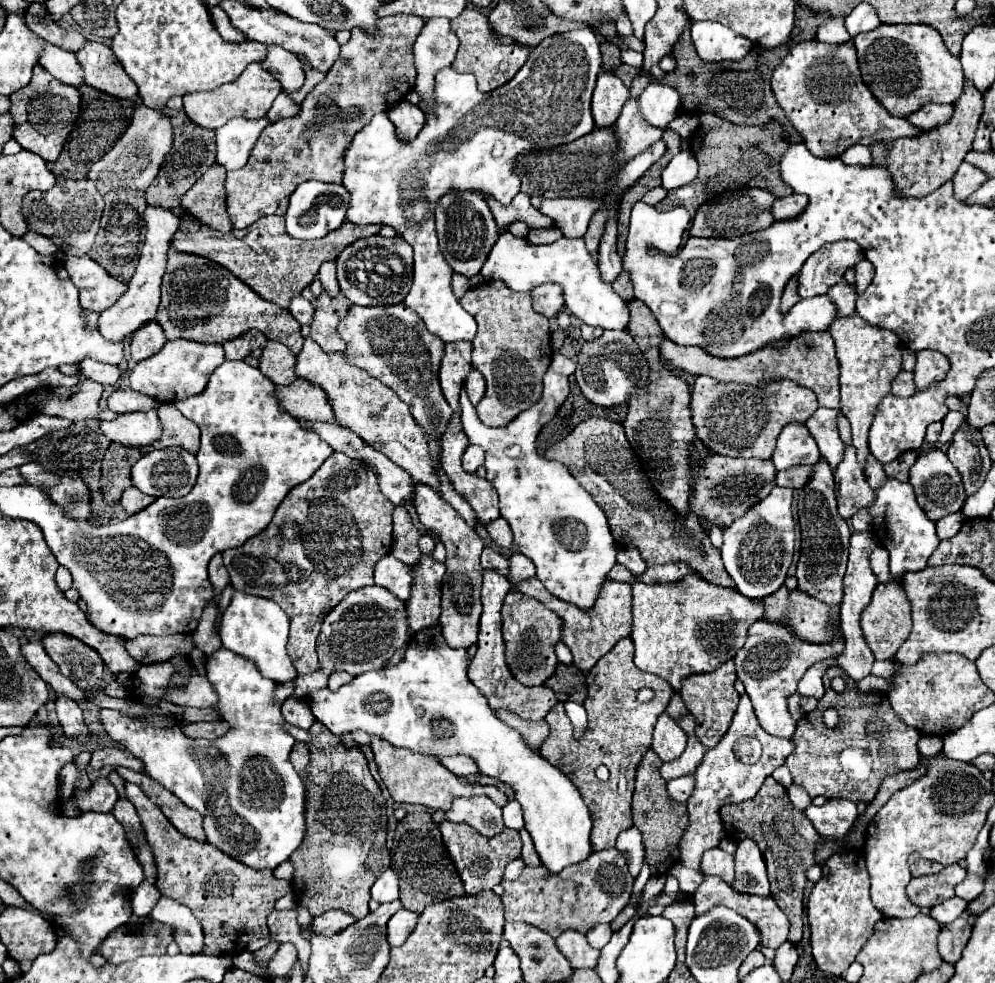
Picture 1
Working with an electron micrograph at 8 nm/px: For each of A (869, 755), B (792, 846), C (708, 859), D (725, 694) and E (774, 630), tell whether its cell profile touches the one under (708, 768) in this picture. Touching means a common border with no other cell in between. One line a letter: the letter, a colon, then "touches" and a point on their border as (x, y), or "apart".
A: touches (791, 751)
B: touches (737, 803)
C: touches (703, 853)
D: touches (729, 724)
E: touches (759, 721)

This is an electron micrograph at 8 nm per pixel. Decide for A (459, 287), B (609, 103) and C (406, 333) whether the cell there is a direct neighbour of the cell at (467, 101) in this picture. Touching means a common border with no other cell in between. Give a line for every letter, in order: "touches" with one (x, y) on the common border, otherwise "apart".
A: touches (451, 287)
B: touches (591, 97)
C: touches (423, 322)

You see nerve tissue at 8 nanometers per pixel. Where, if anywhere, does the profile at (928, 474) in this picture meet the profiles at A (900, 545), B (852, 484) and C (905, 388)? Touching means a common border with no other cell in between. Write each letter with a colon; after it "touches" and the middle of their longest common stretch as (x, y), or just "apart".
A: touches (918, 504)
B: apart
C: apart

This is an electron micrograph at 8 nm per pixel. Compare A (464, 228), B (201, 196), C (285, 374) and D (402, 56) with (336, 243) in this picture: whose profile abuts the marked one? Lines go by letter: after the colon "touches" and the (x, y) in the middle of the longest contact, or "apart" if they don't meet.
A: apart
B: touches (213, 227)
C: apart
D: touches (257, 220)

